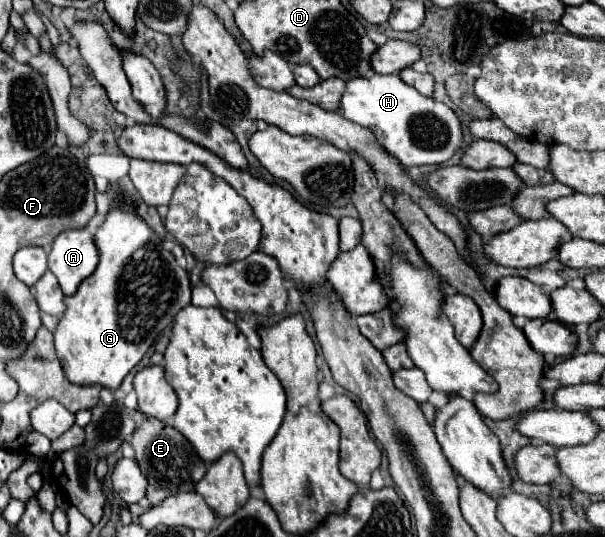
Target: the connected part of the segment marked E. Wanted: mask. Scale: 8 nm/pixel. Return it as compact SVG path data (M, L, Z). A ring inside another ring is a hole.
M147 418L131 438L131 446L135 450L135 460L147 478L147 500L151 506L161 504L171 494L177 492L193 492L197 482L205 476L207 464L197 456L193 446L169 424L157 420L157 418Z

